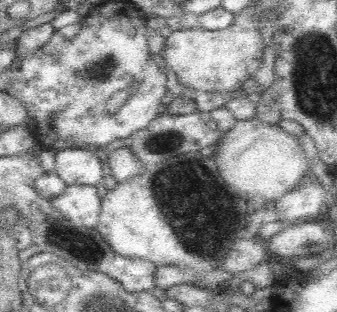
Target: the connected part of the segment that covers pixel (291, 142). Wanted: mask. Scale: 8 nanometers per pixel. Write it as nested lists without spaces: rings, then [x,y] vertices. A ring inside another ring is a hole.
[[[252,118],[237,120],[230,131],[227,131],[216,144],[213,159],[216,159],[218,171],[224,181],[234,187],[242,199],[252,199],[254,203],[265,206],[274,203],[307,175],[308,160],[298,142],[298,137],[290,134],[279,125]]]

